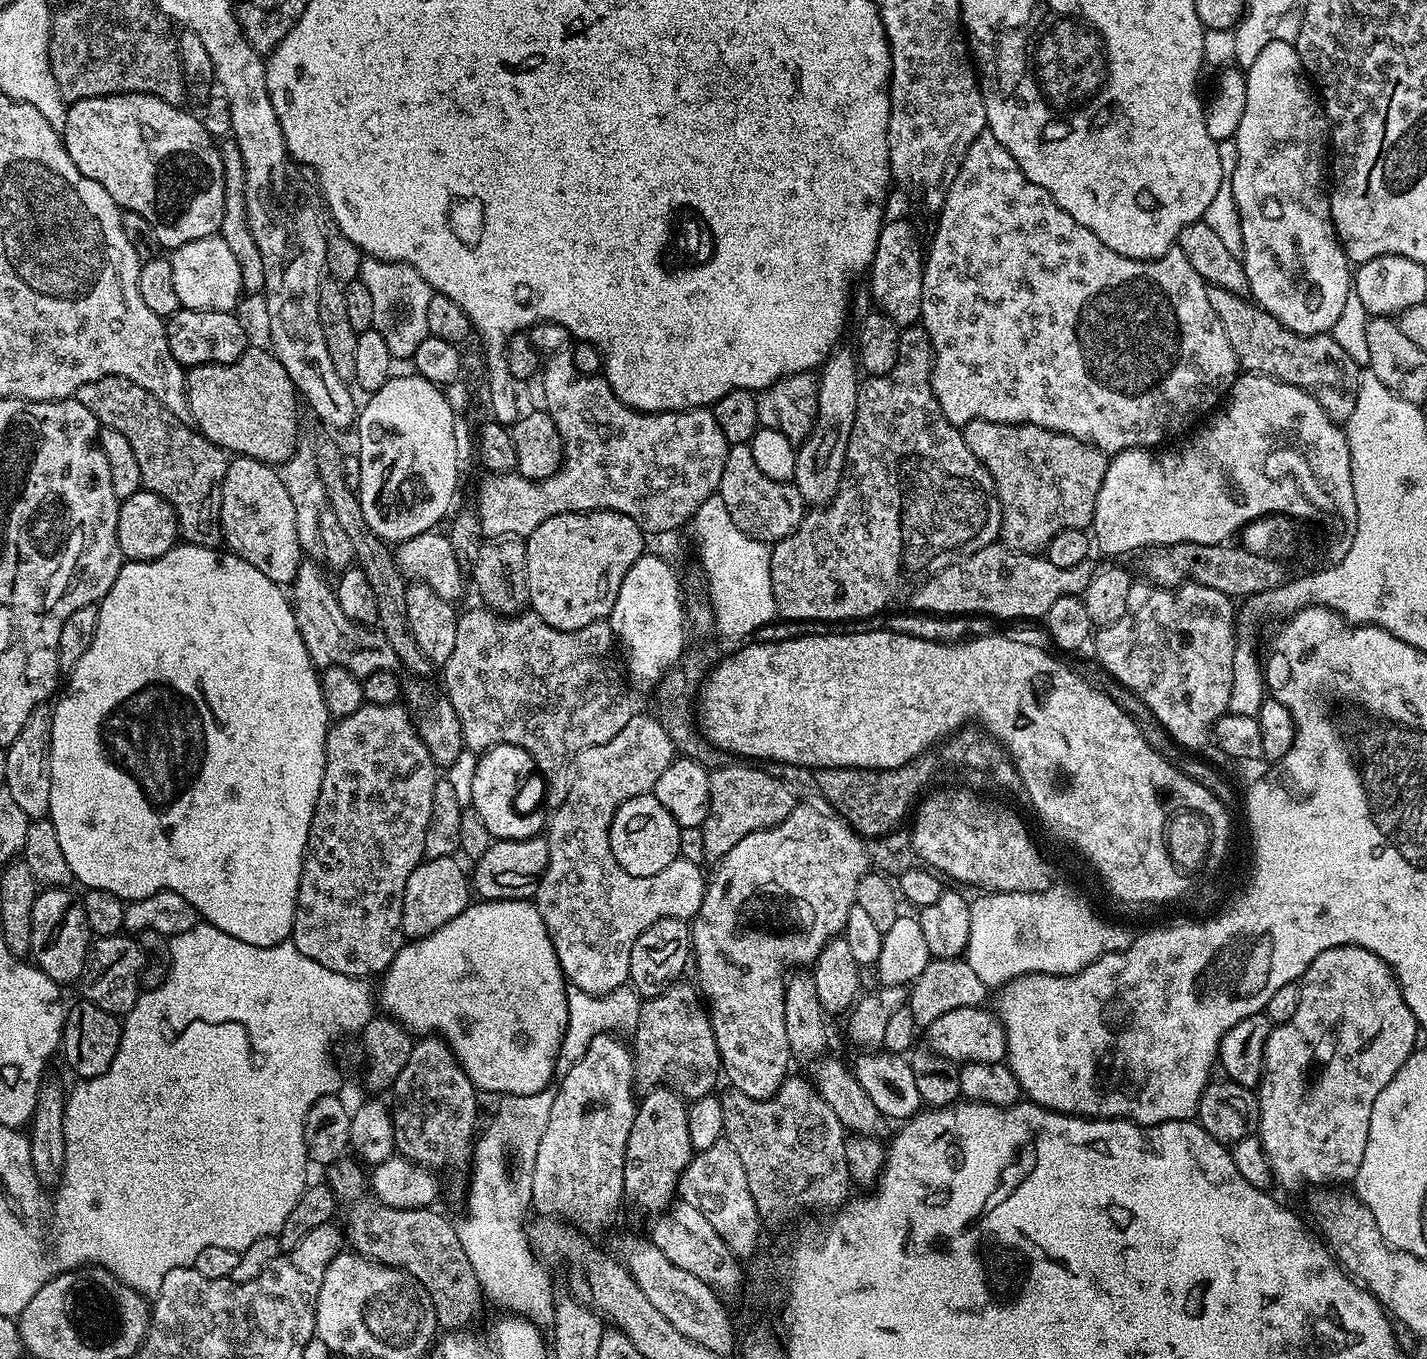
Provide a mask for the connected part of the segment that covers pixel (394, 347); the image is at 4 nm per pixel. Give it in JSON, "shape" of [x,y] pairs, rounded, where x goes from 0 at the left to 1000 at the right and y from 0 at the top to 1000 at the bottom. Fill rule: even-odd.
{"shape":[[[261,188],[253,191],[251,205],[255,208],[256,213],[259,213],[259,219],[262,221],[261,241],[268,246],[268,249],[270,249],[275,266],[285,266],[301,247],[299,227],[301,226],[301,219],[304,216],[302,210],[293,199],[290,199],[290,196],[275,191],[263,191]]]}

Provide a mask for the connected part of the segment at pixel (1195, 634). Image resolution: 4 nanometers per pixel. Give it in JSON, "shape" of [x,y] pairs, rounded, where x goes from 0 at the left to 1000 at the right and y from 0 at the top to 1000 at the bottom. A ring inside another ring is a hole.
{"shape":[[[794,428],[792,431],[792,437],[789,440],[789,452],[786,452],[786,455],[783,455],[783,458],[773,460],[767,466],[767,474],[768,471],[768,481],[767,481],[767,483],[772,491],[778,493],[778,496],[781,496],[781,499],[783,499],[783,502],[786,502],[786,505],[789,505],[793,509],[797,511],[797,514],[800,514],[800,517],[803,517],[803,519],[806,519],[806,522],[809,522],[813,533],[817,536],[819,542],[828,550],[838,552],[835,550],[841,550],[844,547],[847,547],[850,533],[856,527],[861,523],[861,517],[862,517],[863,491],[865,490],[865,481],[868,472],[866,453],[863,451],[865,442],[864,439],[856,437],[854,434],[848,434],[848,431],[842,431],[842,430],[835,428],[830,428],[824,432],[814,432],[812,430],[807,428],[801,429]]]}

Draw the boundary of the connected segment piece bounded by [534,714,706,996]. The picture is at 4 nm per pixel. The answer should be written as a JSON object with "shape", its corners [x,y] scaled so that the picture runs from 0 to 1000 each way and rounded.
{"shape":[[[444,525],[427,546],[422,549],[413,549],[402,558],[399,569],[399,576],[397,590],[386,598],[383,606],[383,617],[385,631],[378,647],[374,660],[376,668],[380,673],[380,678],[387,691],[391,702],[392,712],[399,722],[402,728],[413,730],[414,733],[424,733],[432,727],[441,723],[441,699],[450,687],[458,678],[464,675],[475,675],[484,678],[492,667],[495,642],[491,636],[483,633],[474,632],[469,639],[458,645],[439,643],[427,625],[427,608],[433,593],[445,586],[456,584],[461,575],[464,567],[470,564],[472,558],[472,546],[463,531],[459,526]]]}

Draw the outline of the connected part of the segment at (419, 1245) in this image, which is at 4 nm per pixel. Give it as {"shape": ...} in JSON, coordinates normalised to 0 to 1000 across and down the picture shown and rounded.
{"shape":[[[239,852],[229,857],[228,870],[235,877],[244,897],[242,912],[246,921],[257,927],[263,927],[272,933],[281,933],[295,948],[300,950],[299,956],[306,963],[306,974],[311,979],[325,979],[325,976],[341,960],[332,932],[324,918],[320,903],[307,893],[299,889],[277,889],[270,887],[259,876],[256,860],[249,853]]]}

